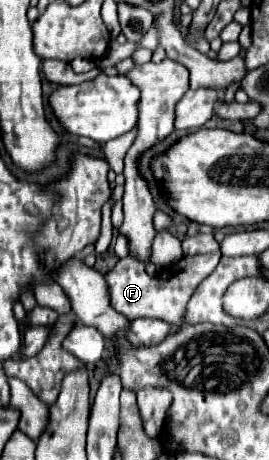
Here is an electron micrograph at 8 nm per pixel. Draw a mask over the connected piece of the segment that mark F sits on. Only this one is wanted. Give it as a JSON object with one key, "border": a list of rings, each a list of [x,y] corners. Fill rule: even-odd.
{"border":[[[221,252],[215,254],[197,254],[197,256],[185,256],[179,262],[163,268],[159,276],[149,276],[143,272],[141,264],[133,258],[121,258],[117,266],[105,274],[105,280],[111,290],[111,304],[117,308],[117,312],[125,314],[129,320],[135,318],[159,318],[171,324],[185,324],[185,314],[187,314],[187,302],[197,290],[197,286],[215,270],[219,264]]]}

